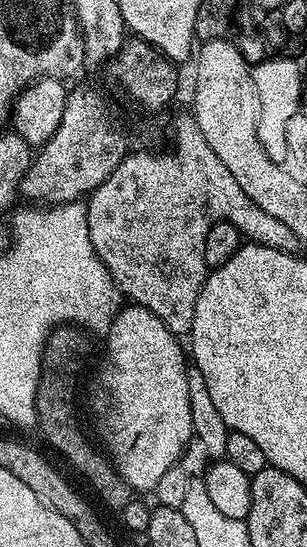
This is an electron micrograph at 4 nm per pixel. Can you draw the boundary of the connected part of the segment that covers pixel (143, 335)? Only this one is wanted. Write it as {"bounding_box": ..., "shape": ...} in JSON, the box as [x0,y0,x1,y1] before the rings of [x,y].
{"bounding_box":[92,304,193,490],"shape":[[[125,304],[116,314],[112,325],[106,330],[108,350],[104,353],[104,370],[100,373],[100,382],[96,385],[96,398],[92,405],[96,408],[96,417],[100,420],[100,429],[104,432],[104,441],[108,444],[112,465],[129,490],[155,490],[158,479],[165,471],[170,471],[180,460],[188,440],[193,440],[192,420],[190,419],[190,387],[188,386],[189,362],[186,349],[180,346],[181,338],[141,305]]]}

